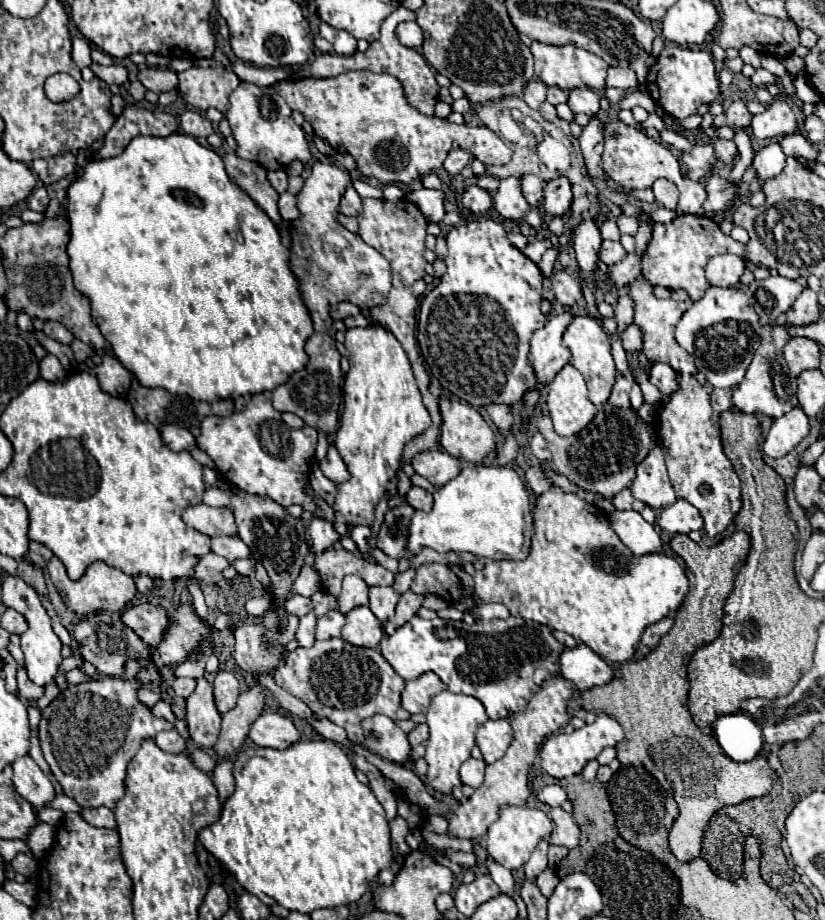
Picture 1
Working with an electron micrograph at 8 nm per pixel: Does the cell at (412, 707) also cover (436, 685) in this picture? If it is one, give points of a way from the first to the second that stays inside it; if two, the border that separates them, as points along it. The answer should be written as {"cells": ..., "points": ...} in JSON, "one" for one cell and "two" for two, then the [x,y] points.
{"cells":"one","points":[[412,693]]}

